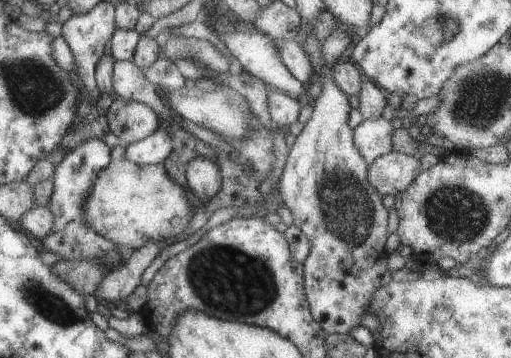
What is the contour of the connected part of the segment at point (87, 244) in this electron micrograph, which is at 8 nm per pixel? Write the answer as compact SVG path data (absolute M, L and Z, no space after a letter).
M89 139L75 149L68 150L62 163L57 165L54 172L54 191L49 202L49 211L53 213L53 229L51 233L37 242L41 250L51 251L62 257L62 260L83 261L83 259L97 259L103 267L109 271L119 269L119 265L127 263L131 249L123 245L117 245L115 241L99 235L93 227L85 223L83 217L83 203L93 191L93 185L99 177L99 173L111 163L111 149L101 139Z

